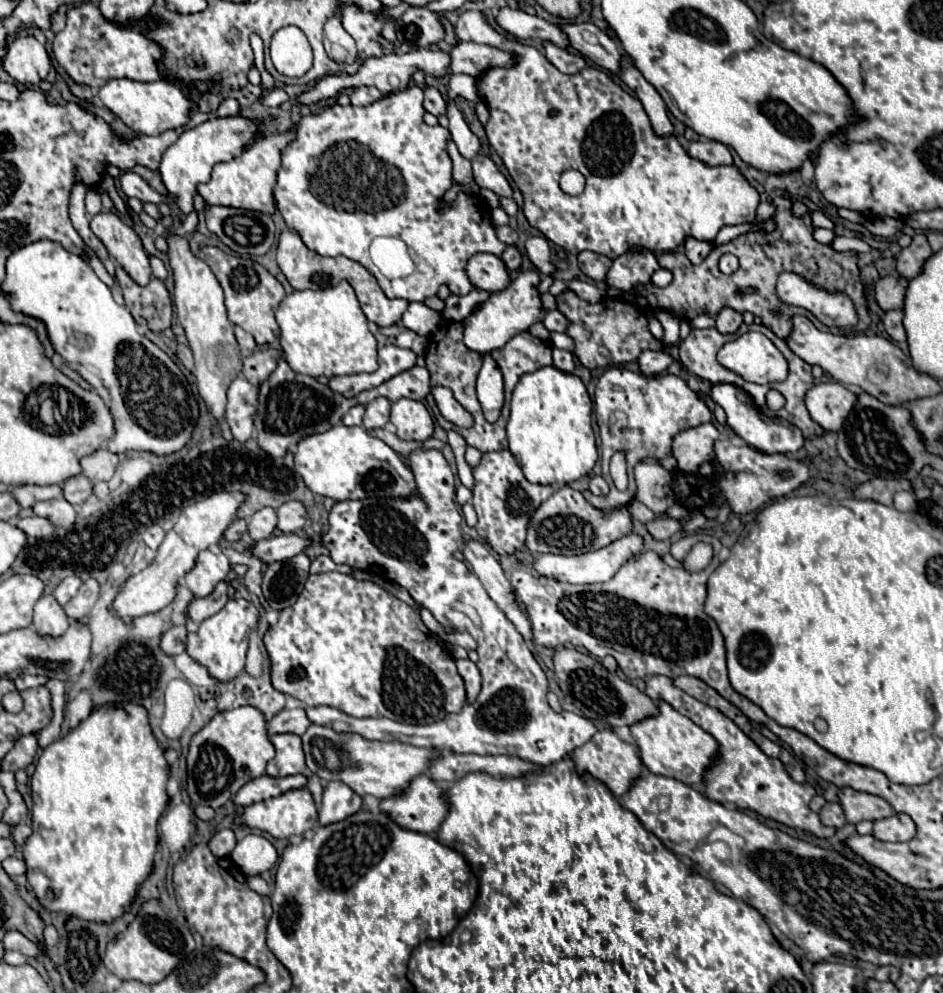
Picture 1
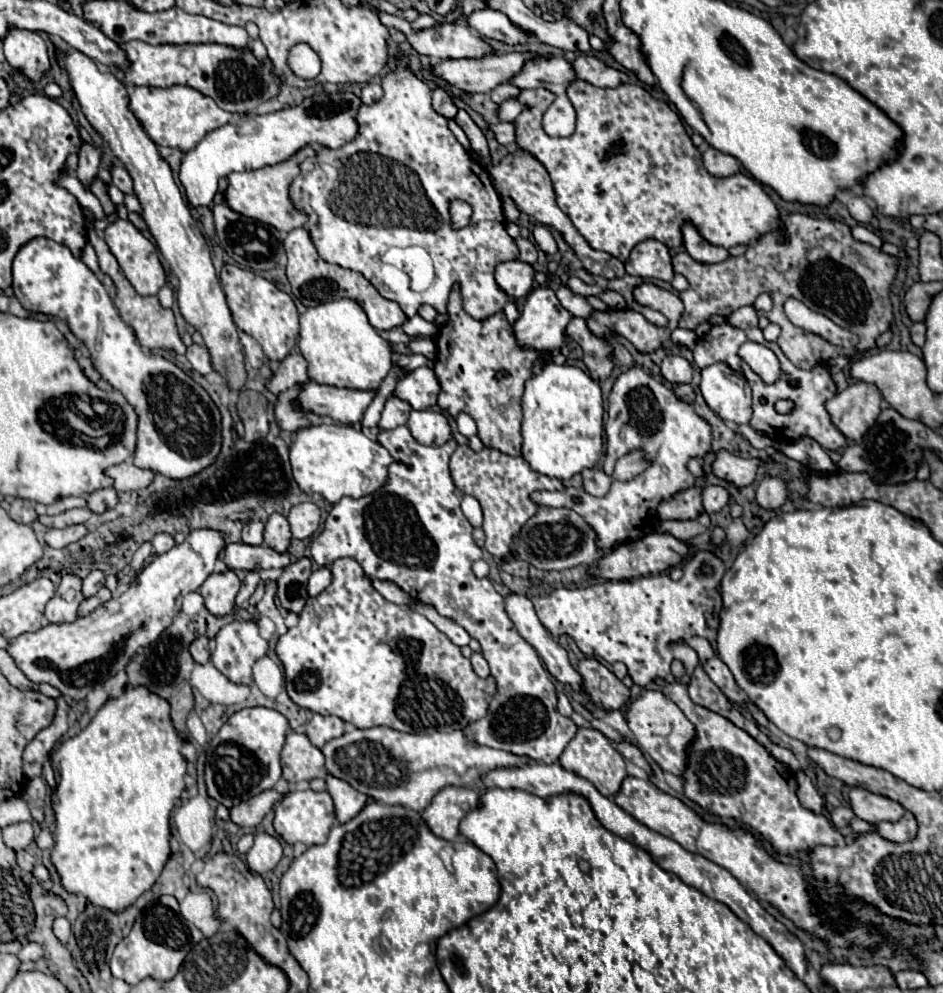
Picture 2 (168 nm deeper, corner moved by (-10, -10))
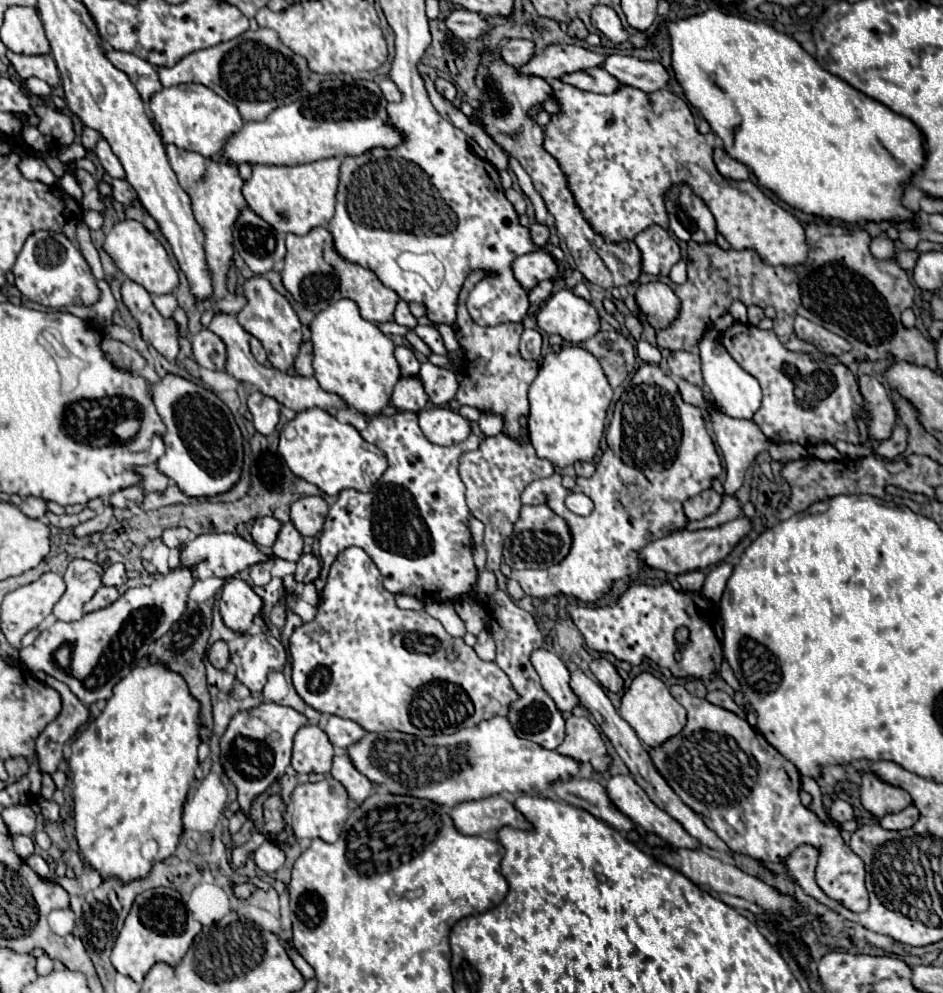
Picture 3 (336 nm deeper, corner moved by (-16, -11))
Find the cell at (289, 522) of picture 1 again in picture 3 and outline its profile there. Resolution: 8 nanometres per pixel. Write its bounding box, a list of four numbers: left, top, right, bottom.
[290,495,328,537]

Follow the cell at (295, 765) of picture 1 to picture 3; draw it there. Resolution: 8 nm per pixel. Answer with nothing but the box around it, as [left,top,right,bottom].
[292,725,334,775]

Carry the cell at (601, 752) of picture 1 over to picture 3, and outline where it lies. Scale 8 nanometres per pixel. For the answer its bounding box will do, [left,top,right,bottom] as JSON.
[556,717,610,771]

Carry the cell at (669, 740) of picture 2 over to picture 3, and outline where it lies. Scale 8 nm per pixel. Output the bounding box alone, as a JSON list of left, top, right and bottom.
[618,671,686,747]

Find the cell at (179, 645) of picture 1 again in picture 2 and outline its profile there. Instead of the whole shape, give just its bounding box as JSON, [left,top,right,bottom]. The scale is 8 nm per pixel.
[190,636,210,664]

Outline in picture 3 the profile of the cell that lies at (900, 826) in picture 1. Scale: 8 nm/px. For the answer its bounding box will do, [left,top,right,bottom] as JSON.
[880,805,918,831]

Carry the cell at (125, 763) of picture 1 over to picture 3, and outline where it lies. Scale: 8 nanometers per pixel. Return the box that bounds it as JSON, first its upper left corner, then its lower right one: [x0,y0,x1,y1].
[70,663,200,883]

